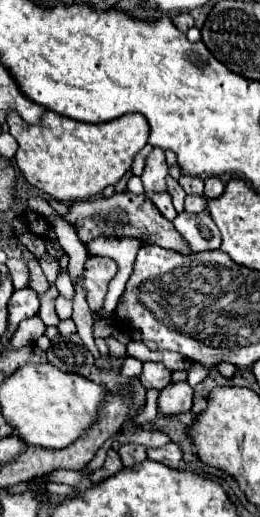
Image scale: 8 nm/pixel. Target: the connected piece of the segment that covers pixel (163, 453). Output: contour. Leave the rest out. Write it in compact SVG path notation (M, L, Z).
M168 442L162 448L148 448L148 458L154 462L160 462L164 466L170 466L170 468L180 468L182 450L178 448L178 444Z

